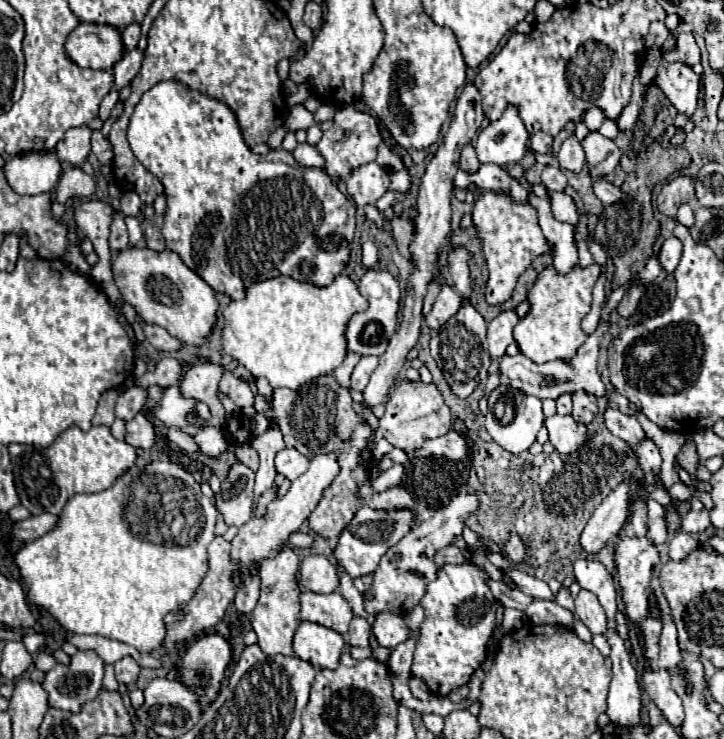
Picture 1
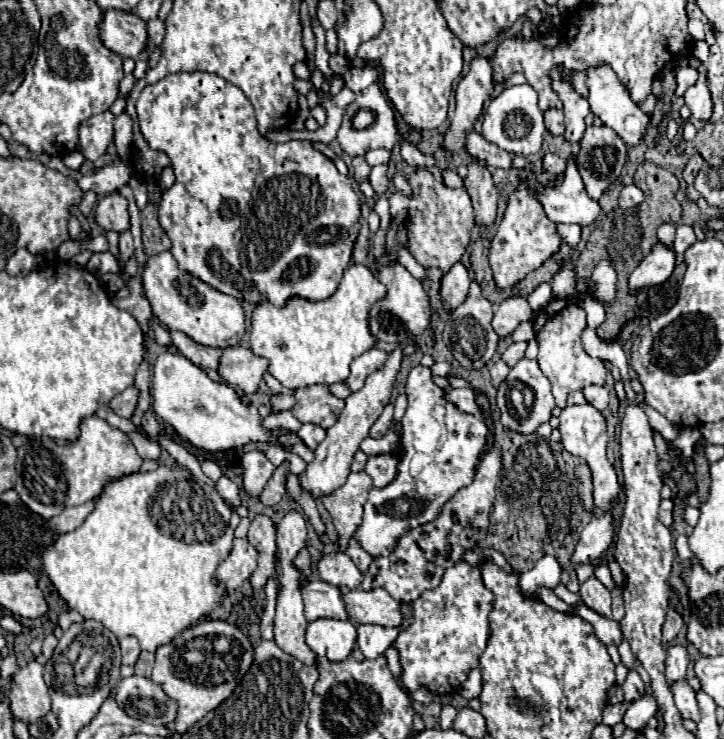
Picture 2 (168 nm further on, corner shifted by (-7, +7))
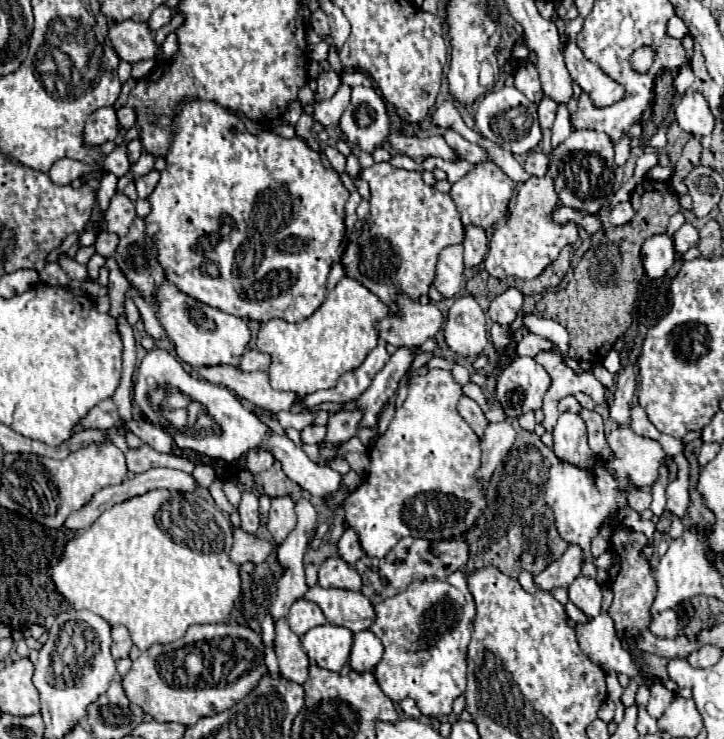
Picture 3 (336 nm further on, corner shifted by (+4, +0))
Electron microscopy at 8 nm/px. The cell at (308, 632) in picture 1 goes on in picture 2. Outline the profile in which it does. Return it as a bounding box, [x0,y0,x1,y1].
[306,619,356,661]

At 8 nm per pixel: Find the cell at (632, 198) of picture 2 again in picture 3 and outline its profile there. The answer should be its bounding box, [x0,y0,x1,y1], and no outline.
[609,202,635,226]

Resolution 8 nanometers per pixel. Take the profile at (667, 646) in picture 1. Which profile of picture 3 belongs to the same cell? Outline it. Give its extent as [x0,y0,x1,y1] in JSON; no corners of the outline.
[645,682,673,718]

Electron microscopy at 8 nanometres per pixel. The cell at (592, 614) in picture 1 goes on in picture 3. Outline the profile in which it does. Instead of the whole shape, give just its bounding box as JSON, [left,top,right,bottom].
[569,576,601,618]

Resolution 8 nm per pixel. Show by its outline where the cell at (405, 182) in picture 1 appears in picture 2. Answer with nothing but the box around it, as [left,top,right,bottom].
[366,149,392,165]

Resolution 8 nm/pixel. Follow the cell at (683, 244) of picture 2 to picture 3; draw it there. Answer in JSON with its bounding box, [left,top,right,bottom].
[673,222,699,254]

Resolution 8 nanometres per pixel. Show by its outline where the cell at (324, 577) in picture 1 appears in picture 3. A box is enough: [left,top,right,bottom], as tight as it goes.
[319,558,361,590]

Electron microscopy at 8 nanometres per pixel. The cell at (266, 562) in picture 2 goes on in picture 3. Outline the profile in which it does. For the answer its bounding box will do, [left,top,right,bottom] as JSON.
[239,492,259,532]

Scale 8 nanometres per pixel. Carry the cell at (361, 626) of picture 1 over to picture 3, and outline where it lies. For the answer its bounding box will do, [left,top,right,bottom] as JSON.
[349,630,383,672]

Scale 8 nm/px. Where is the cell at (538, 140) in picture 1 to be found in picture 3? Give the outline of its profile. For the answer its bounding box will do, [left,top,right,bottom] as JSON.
[539,96,557,130]

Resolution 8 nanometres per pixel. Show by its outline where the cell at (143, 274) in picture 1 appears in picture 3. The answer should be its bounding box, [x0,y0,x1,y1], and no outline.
[157,280,251,370]

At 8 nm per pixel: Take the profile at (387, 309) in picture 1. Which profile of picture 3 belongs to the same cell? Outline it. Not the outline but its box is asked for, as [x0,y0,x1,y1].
[377,296,443,346]

